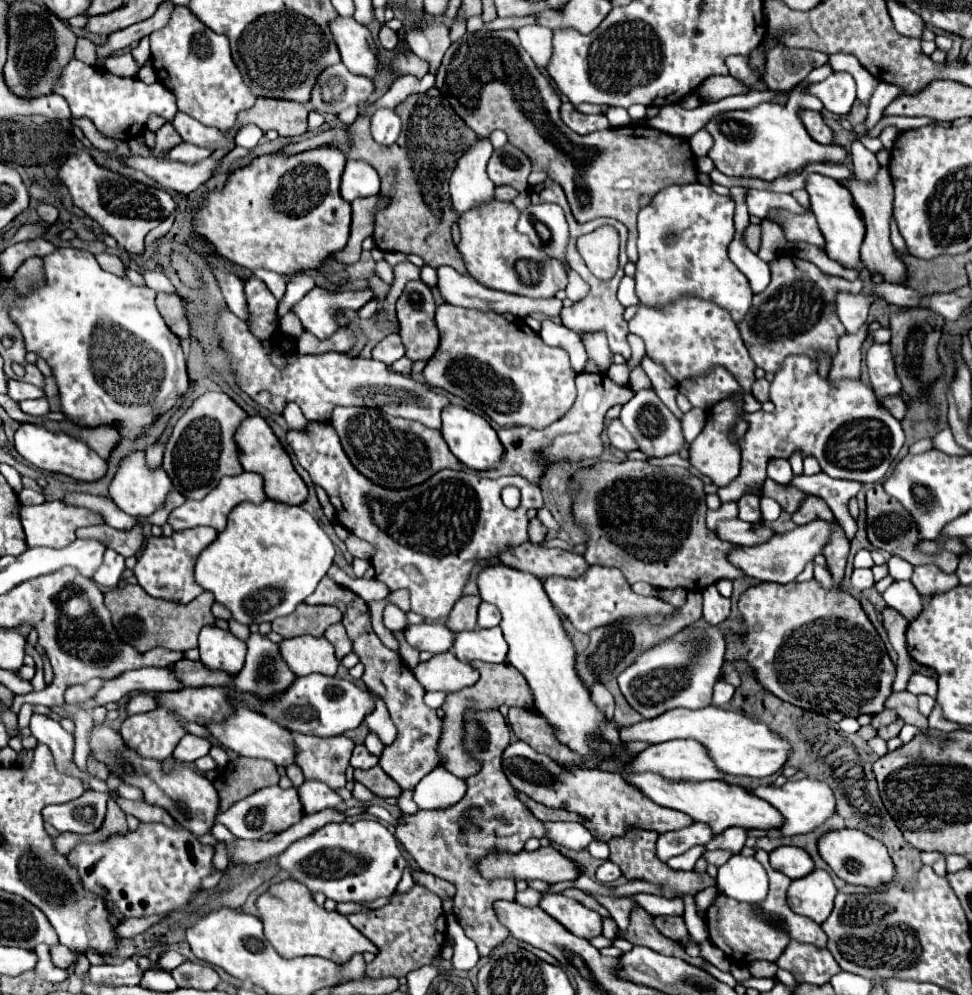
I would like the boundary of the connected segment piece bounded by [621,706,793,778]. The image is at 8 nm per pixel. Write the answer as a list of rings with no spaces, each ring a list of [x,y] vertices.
[[[707,706],[701,710],[673,708],[653,720],[643,720],[635,726],[621,728],[623,742],[645,740],[651,744],[659,744],[677,738],[693,738],[699,740],[703,746],[707,746],[713,762],[717,764],[717,768],[721,768],[721,772],[735,776],[751,776],[751,778],[765,778],[779,772],[793,752],[789,740],[767,728],[765,722],[717,706]]]

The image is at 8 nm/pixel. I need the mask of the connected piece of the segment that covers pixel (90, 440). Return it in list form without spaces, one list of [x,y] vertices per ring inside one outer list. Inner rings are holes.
[[[43,422],[45,426],[49,426],[51,430],[63,428],[65,432],[77,436],[79,440],[83,440],[87,446],[91,446],[103,460],[109,460],[109,454],[115,450],[115,446],[119,444],[119,434],[113,428],[95,428],[95,430],[87,430],[87,428],[77,428],[71,422]]]

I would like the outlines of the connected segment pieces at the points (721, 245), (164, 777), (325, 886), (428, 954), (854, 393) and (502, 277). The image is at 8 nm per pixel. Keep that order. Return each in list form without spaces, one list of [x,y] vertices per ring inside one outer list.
[[[701,182],[663,188],[637,220],[637,296],[641,304],[661,306],[679,296],[697,296],[725,308],[739,324],[751,308],[753,292],[747,278],[729,260],[727,248],[735,236],[735,204]]]
[[[105,724],[93,726],[89,734],[89,748],[91,748],[91,756],[97,762],[105,764],[109,772],[117,772],[117,776],[121,776],[125,784],[141,788],[143,800],[147,804],[165,808],[173,816],[173,820],[177,820],[179,826],[187,828],[195,836],[203,836],[211,830],[217,810],[219,810],[219,796],[217,796],[215,786],[201,772],[193,770],[191,766],[183,762],[175,762],[171,770],[165,772],[163,762],[139,756],[129,746],[125,746],[125,742],[121,740],[121,734],[115,728],[105,726]]]
[[[359,820],[353,824],[349,822],[327,824],[321,830],[313,832],[311,836],[297,840],[283,854],[279,854],[279,866],[287,870],[297,882],[305,884],[313,894],[323,892],[327,898],[333,898],[335,902],[359,902],[359,900],[375,900],[381,896],[389,898],[401,880],[407,860],[399,850],[397,838],[381,822]]]
[[[415,884],[405,894],[393,894],[387,906],[379,910],[361,910],[359,914],[349,914],[347,918],[357,930],[361,930],[379,948],[377,958],[365,966],[365,972],[369,978],[383,978],[383,976],[403,978],[411,970],[433,964],[437,956],[439,956],[437,966],[443,972],[453,970],[451,960],[441,958],[441,948],[447,936],[447,920],[441,908],[441,898],[419,884]]]
[[[803,354],[785,358],[771,382],[769,400],[775,404],[771,414],[741,414],[747,422],[747,432],[743,438],[731,434],[731,440],[741,450],[741,474],[731,484],[719,488],[717,496],[721,502],[737,502],[743,494],[761,496],[763,482],[767,480],[767,462],[771,458],[789,460],[795,452],[803,458],[817,458],[821,472],[831,478],[857,480],[863,484],[879,482],[905,442],[901,422],[875,400],[869,386],[861,380],[833,382],[821,378],[817,362]]]
[[[491,200],[489,204],[479,204],[459,216],[459,254],[465,262],[467,272],[487,288],[519,294],[527,298],[553,298],[559,290],[567,288],[567,270],[559,260],[545,256],[539,248],[531,244],[525,234],[519,234],[515,224],[519,220],[519,210],[511,202]]]

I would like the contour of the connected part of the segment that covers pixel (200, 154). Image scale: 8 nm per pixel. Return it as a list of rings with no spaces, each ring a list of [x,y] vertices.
[[[183,142],[181,146],[177,146],[177,148],[173,148],[167,156],[161,156],[161,158],[169,158],[169,160],[179,160],[179,162],[199,162],[199,160],[203,160],[203,158],[207,158],[207,156],[211,156],[215,150],[211,150],[211,148],[201,148],[201,146],[191,146],[191,144],[187,144],[187,142]]]

